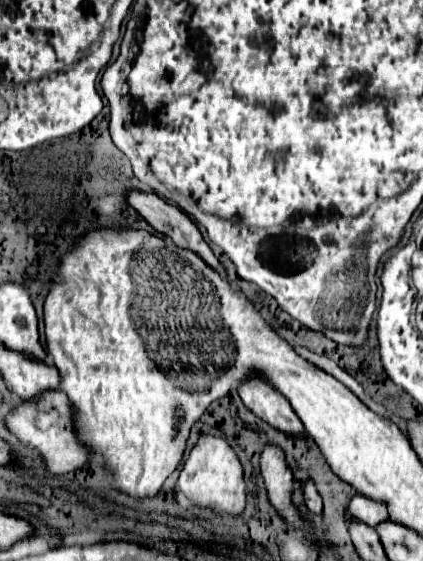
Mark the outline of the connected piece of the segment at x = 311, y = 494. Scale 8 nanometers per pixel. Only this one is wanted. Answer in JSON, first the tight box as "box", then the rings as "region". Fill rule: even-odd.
{"box":[304,479,322,513],"region":[[[312,479],[304,481],[304,503],[312,513],[322,513],[322,497],[316,491],[316,485]]]}

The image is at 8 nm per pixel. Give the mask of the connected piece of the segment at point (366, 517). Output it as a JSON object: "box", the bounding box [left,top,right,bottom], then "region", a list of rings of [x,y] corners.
{"box":[348,495,388,527],"region":[[[354,495],[352,497],[352,501],[348,505],[348,513],[356,521],[362,521],[362,523],[372,525],[372,527],[376,527],[378,523],[388,519],[388,507],[380,501],[368,499],[364,495]]]}

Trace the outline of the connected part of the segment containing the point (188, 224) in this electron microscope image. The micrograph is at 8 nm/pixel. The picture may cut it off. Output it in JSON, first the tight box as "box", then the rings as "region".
{"box":[126,189,224,273],"region":[[[138,189],[126,191],[126,203],[130,207],[134,207],[156,231],[172,237],[178,247],[196,251],[208,265],[212,265],[214,269],[224,273],[224,269],[220,267],[212,249],[202,239],[202,233],[198,231],[198,227],[178,207],[166,203],[152,191],[138,191]]]}

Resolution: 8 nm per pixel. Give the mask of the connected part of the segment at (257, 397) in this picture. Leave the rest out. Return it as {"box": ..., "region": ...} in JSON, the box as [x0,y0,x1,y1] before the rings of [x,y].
{"box":[238,379,306,437],"region":[[[258,379],[244,381],[238,387],[238,393],[244,405],[262,421],[270,423],[274,429],[290,437],[306,437],[304,427],[298,421],[290,403],[278,391],[274,391],[274,387],[270,387],[268,383],[258,381]]]}

